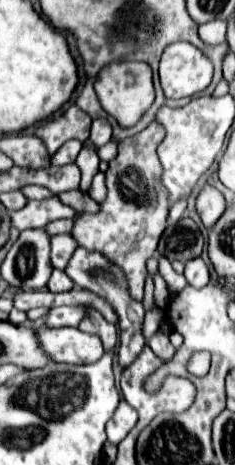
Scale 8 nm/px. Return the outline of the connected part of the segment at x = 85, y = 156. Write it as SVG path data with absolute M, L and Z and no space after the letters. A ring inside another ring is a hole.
M83 148L83 150L79 152L75 164L81 168L81 174L83 174L83 176L81 176L79 190L81 190L83 194L87 194L93 176L99 172L99 156L97 156L97 150L93 150L93 148Z

